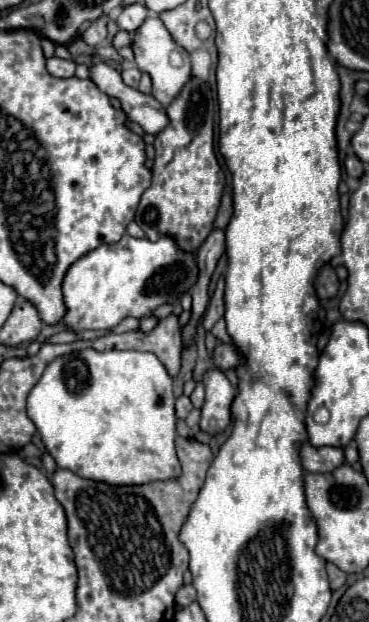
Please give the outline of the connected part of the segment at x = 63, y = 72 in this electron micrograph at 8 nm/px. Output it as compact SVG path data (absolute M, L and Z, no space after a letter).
M49 57L47 69L53 77L73 77L75 75L75 61L73 59L61 59L61 57Z

